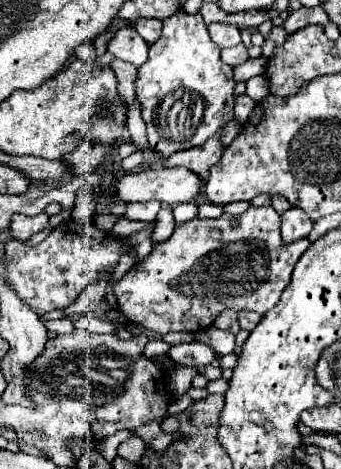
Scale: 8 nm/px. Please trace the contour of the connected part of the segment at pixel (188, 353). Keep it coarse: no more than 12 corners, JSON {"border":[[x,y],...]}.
{"border":[[201,342],[171,346],[165,356],[185,366],[205,366],[215,360]]}

